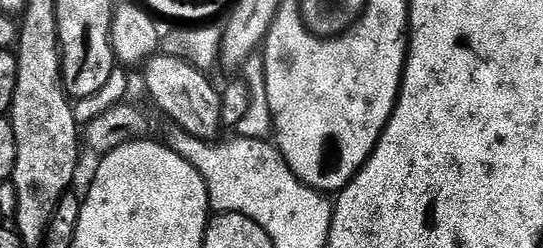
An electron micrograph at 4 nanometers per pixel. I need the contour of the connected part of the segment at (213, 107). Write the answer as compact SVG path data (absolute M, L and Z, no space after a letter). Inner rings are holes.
M158 53L145 62L144 83L155 105L172 121L179 130L192 136L212 141L221 130L221 92L212 85L203 70L181 57Z

